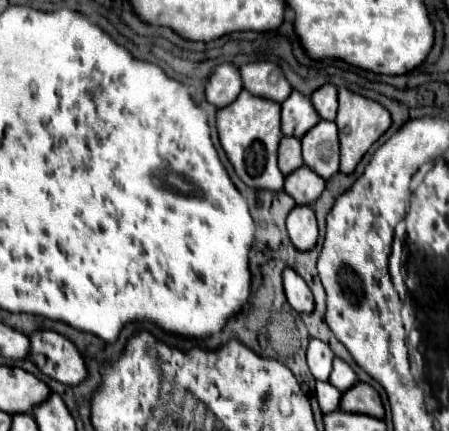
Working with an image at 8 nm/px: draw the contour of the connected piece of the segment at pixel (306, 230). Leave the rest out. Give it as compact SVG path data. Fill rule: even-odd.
M294 207L292 213L288 215L286 229L290 241L298 251L310 251L318 241L318 227L312 207Z

